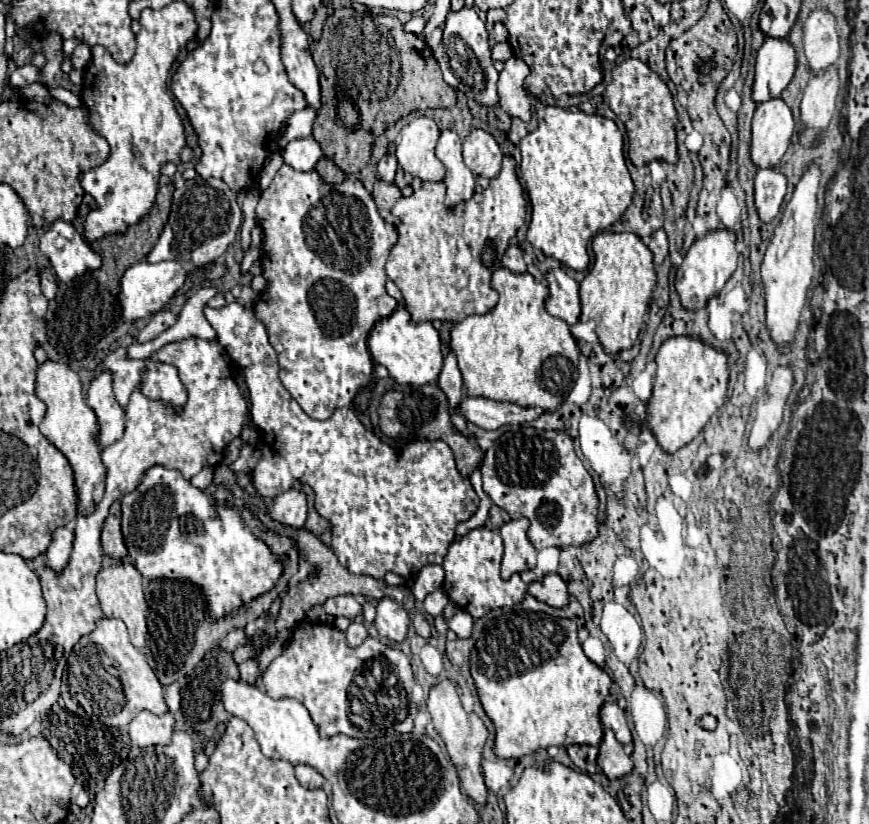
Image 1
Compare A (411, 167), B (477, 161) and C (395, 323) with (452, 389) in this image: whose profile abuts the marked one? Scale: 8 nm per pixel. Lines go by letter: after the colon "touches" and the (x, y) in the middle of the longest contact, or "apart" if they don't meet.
A: apart
B: apart
C: touches (440, 371)

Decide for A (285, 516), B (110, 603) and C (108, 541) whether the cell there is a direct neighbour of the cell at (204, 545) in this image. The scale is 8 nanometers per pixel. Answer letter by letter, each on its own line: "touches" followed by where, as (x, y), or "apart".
A: apart
B: touches (138, 571)
C: touches (121, 528)

